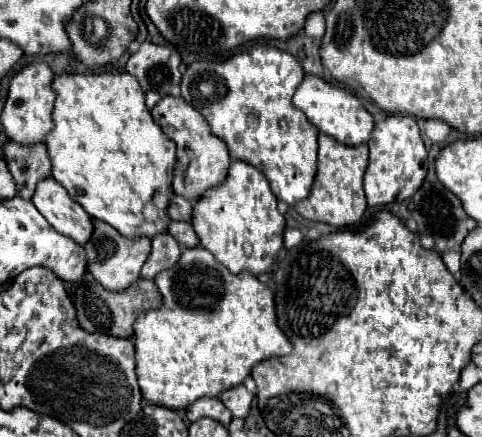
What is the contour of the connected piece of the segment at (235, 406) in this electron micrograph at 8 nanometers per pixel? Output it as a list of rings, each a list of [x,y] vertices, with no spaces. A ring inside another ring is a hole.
[[[240,385],[240,387],[234,387],[234,389],[224,391],[220,395],[220,401],[232,411],[234,417],[246,419],[250,415],[250,405],[254,401],[254,393],[250,393],[244,385]]]

